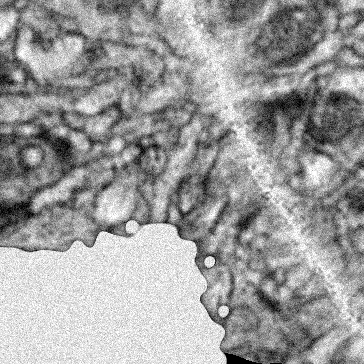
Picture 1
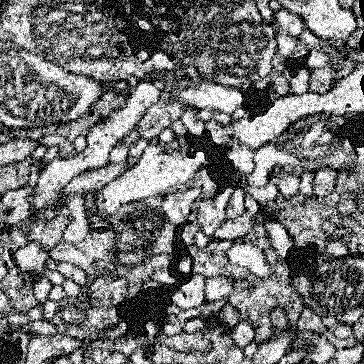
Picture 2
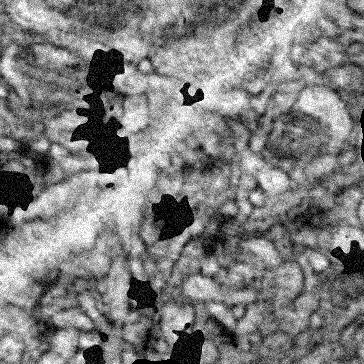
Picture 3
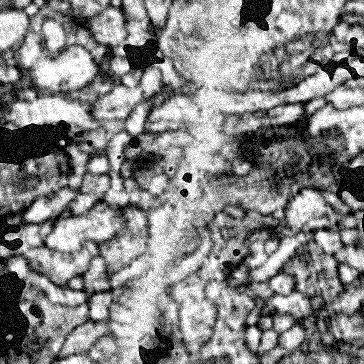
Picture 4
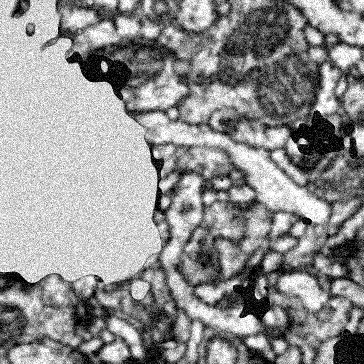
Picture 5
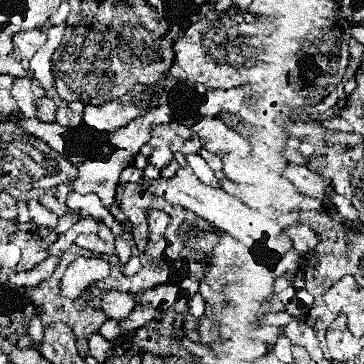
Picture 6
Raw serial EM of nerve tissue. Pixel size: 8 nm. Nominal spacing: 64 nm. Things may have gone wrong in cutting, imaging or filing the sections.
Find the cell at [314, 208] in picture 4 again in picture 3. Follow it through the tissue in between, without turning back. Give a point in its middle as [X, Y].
[273, 182]

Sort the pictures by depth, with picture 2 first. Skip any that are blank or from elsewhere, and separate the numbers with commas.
2, 6, 5, 3, 1, 4

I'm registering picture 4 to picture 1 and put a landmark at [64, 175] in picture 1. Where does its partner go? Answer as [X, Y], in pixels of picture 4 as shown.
[60, 186]

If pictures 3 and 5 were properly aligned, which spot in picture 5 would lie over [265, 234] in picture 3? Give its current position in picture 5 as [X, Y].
[309, 267]

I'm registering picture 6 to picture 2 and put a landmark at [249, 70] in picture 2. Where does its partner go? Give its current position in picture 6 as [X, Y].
[80, 91]

